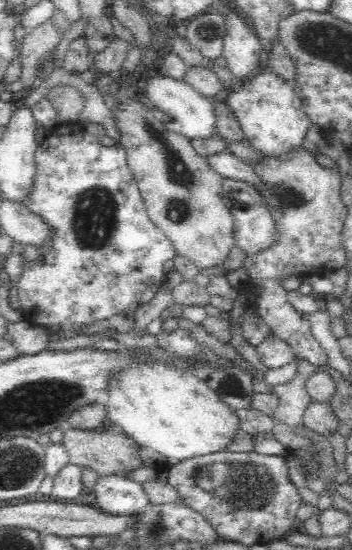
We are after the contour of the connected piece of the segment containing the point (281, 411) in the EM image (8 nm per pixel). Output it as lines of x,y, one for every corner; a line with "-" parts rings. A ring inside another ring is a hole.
305,360
299,361
296,374
287,383
269,385
269,392
279,398
274,419
290,425
291,428
304,426
305,408
310,405
310,397
306,388
306,381
319,369

